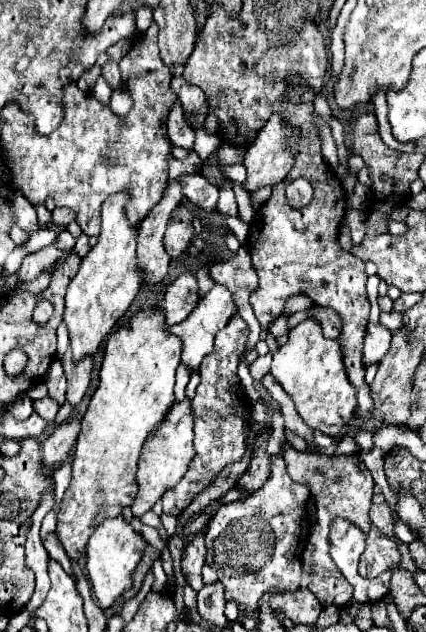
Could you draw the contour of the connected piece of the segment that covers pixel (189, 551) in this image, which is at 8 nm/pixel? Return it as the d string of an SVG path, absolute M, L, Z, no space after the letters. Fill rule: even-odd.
M197 535L195 541L185 549L181 559L181 571L187 581L187 585L193 587L193 591L199 591L203 587L201 581L201 569L205 565L205 551L203 551L203 535Z

